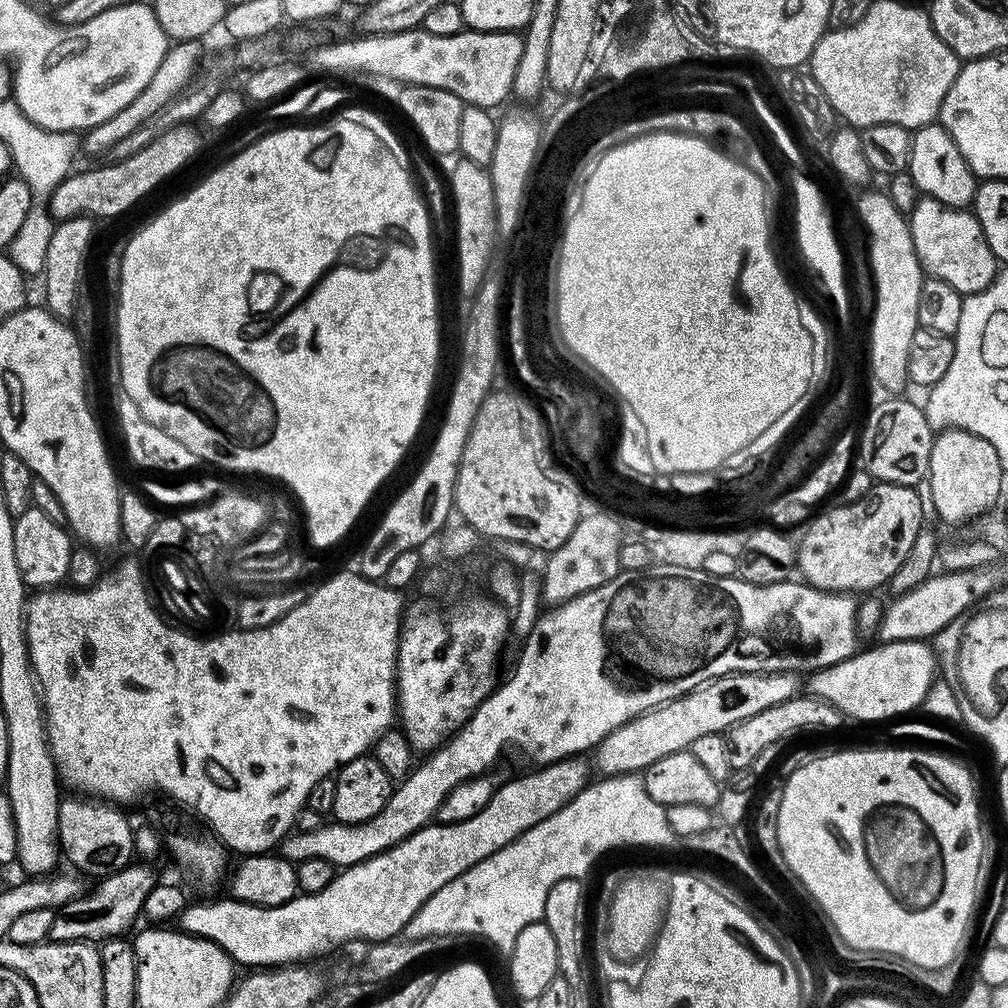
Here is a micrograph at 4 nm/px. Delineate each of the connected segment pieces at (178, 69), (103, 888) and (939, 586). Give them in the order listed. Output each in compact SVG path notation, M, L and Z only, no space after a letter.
M192 42L173 43L169 47L168 53L162 58L162 63L158 66L158 70L154 70L154 78L150 78L149 84L146 85L146 90L142 90L142 94L138 94L138 98L134 98L134 102L130 102L130 106L126 106L123 110L118 110L118 114L114 114L114 118L106 118L106 122L87 129L83 133L83 151L85 148L92 156L98 155L99 152L104 152L104 154L111 153L112 147L122 138L126 138L126 134L138 130L156 117L179 92L184 91L196 79L198 75L196 47L197 45Z
M148 862L127 864L122 870L103 877L97 883L100 885L93 892L92 889L85 891L84 895L74 898L70 902L66 902L66 906L55 909L56 917L54 918L54 923L50 926L48 940L53 944L74 944L77 942L103 942L115 936L124 936L127 933L127 928L136 919L141 919L146 898L150 898L150 890L156 888L158 877L156 877L156 872L152 868L155 867Z
M996 566L947 570L941 576L932 574L914 586L908 593L895 597L880 620L881 641L922 640L936 636L947 624L952 624L975 600L988 596L1000 584L1000 572Z

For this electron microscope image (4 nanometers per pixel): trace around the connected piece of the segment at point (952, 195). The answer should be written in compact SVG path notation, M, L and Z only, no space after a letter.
M939 122L927 124L912 132L912 153L906 169L914 178L917 193L934 198L951 208L967 209L976 197L978 177L972 167L962 158L954 138Z

